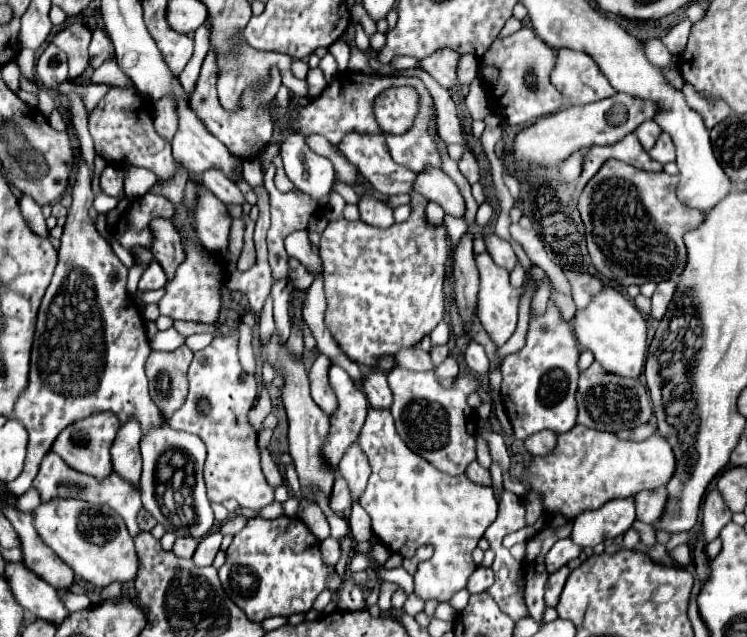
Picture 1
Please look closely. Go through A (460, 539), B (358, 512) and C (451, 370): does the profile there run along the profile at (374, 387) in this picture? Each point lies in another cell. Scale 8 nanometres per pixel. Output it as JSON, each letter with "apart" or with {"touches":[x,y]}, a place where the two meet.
{"A":{"touches":[379,407]},"B":"apart","C":"apart"}

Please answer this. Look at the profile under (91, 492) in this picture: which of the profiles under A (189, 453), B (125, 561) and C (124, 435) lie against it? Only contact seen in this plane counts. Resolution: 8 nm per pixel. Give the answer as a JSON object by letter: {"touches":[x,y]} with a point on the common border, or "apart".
{"A":{"touches":[140,498]},"B":{"touches":[97,504]},"C":{"touches":[125,480]}}

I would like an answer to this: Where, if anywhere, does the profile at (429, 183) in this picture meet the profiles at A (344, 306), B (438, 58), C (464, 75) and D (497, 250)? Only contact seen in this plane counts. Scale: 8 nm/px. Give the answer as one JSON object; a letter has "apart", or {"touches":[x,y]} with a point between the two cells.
{"A":{"touches":[421,195]},"B":"apart","C":"apart","D":"apart"}

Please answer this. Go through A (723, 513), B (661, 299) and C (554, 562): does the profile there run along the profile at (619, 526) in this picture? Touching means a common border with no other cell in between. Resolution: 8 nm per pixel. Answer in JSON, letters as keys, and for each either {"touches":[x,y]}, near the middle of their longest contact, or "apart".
{"A":"apart","B":"apart","C":{"touches":[575,543]}}

